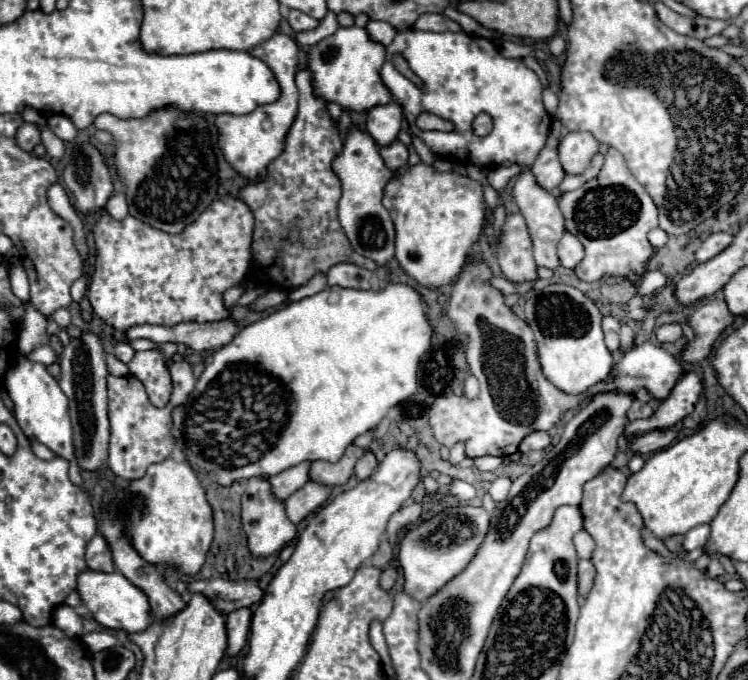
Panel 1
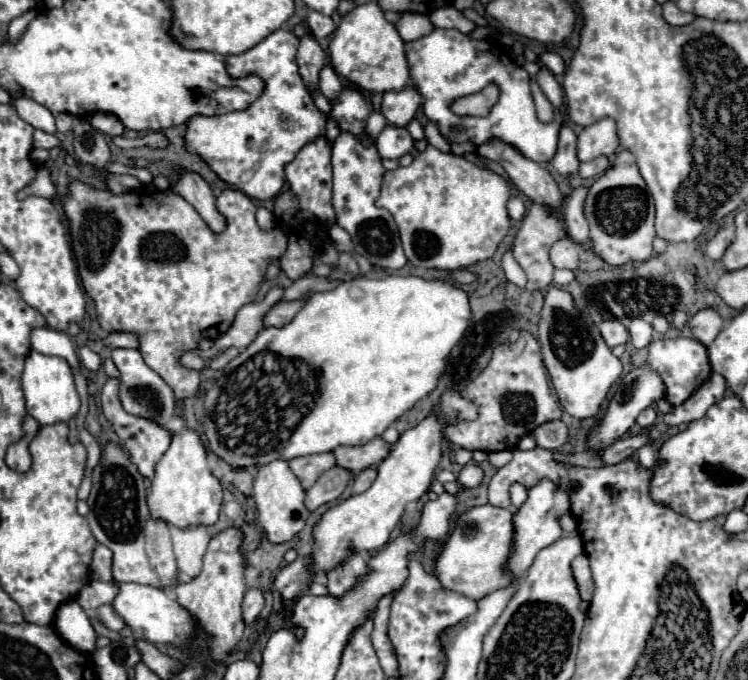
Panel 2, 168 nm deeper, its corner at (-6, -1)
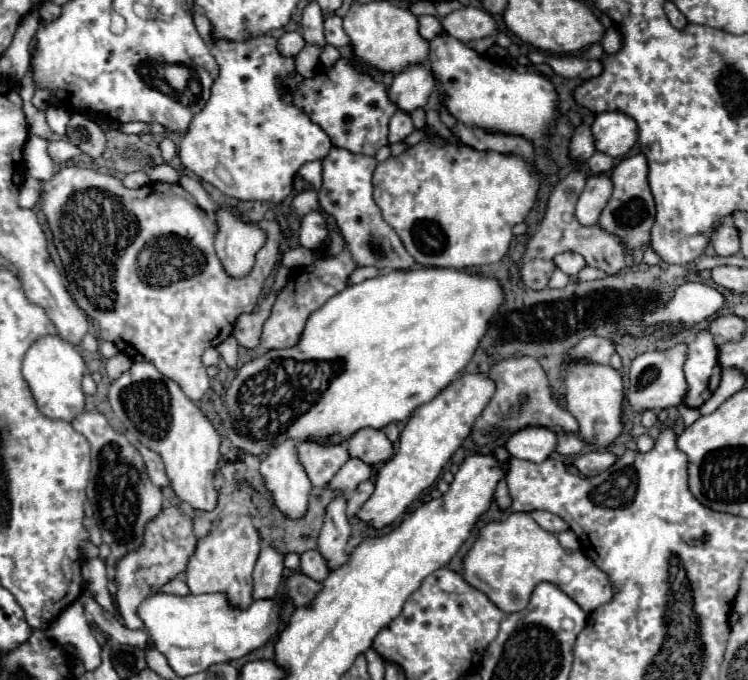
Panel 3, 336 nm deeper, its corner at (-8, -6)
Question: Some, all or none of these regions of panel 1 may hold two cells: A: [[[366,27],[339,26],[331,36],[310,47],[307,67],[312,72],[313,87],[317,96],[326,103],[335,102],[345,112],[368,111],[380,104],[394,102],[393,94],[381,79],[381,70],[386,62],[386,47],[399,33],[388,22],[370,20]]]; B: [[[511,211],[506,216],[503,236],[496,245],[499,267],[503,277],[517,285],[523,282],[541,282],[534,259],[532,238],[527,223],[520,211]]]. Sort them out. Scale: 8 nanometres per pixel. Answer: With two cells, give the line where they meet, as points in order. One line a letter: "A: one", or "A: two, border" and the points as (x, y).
A: two, border (366, 26), (366, 32), (373, 39), (386, 46)
B: one

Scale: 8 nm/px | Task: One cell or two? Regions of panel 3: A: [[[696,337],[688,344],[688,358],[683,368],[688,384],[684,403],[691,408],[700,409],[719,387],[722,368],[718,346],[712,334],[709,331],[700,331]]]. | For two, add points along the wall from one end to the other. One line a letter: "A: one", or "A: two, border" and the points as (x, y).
A: one

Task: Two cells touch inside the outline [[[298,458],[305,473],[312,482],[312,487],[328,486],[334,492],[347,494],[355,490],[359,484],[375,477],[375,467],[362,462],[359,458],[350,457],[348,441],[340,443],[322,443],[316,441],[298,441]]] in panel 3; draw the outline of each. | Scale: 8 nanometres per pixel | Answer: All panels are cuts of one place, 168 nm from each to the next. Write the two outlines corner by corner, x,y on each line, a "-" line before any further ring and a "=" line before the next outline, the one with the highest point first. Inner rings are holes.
347,440
340,443
298,441
297,450
312,487
328,486
337,471
350,458
=
350,457
335,477
330,480
328,487
339,494
347,494
355,490
359,484
375,477
375,467
362,462
359,458

